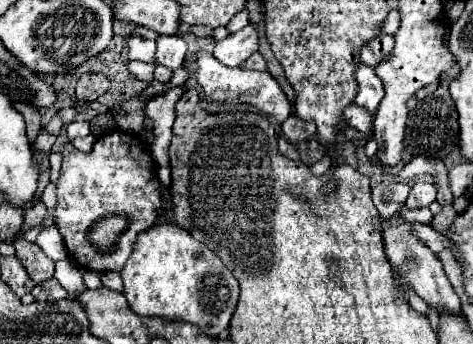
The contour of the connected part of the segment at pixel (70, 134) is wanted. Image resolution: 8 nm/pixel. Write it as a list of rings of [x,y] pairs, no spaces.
[[[75,120],[75,122],[69,122],[67,126],[65,126],[65,130],[67,130],[67,138],[69,140],[75,140],[75,138],[79,138],[79,136],[87,136],[91,130],[89,130],[89,122],[81,122],[81,120]]]

